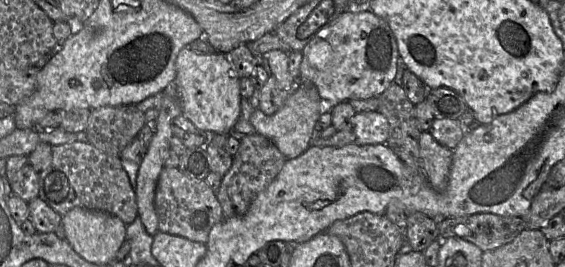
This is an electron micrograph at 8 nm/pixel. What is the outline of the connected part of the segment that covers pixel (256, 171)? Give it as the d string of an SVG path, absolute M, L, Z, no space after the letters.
M249 133L241 136L240 140L239 149L233 156L233 164L222 177L216 192L225 218L244 215L256 196L277 177L287 160L277 146L263 135Z

